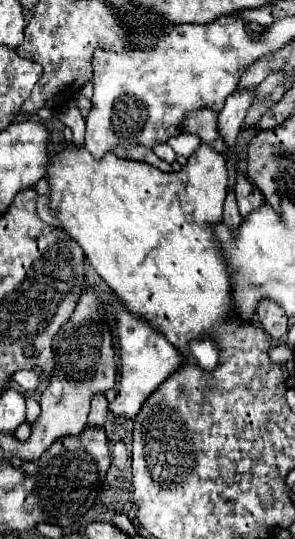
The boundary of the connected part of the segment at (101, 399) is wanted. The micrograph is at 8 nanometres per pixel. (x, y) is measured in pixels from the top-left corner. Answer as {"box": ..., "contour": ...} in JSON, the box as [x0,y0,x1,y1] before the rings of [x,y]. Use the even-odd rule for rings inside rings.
{"box":[88,393,108,427],"contour":[[[96,393],[96,397],[92,397],[90,415],[88,415],[88,425],[92,425],[92,427],[102,427],[106,415],[108,415],[108,401],[106,401],[104,393]]]}

